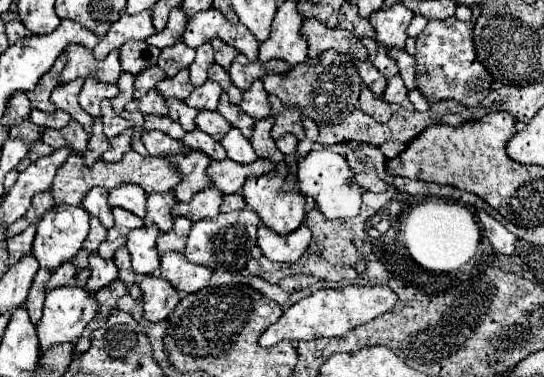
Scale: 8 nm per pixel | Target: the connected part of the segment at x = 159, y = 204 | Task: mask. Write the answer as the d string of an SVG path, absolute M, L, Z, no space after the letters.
M171 190L167 194L149 194L147 196L145 224L155 224L155 226L159 226L161 232L171 230L171 226L173 226L171 208L173 208L173 204L175 204L175 196Z

